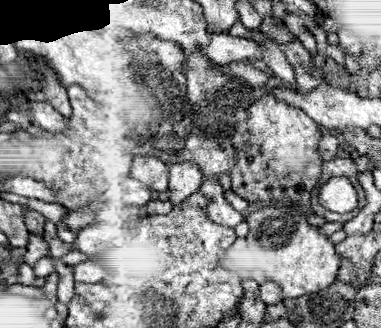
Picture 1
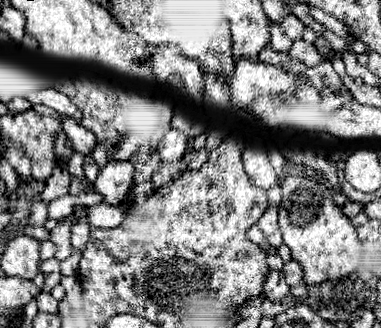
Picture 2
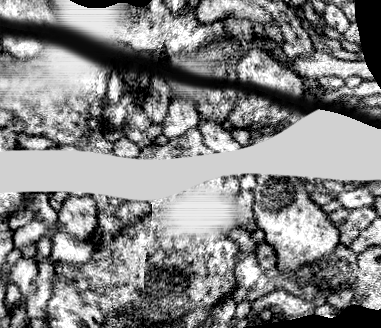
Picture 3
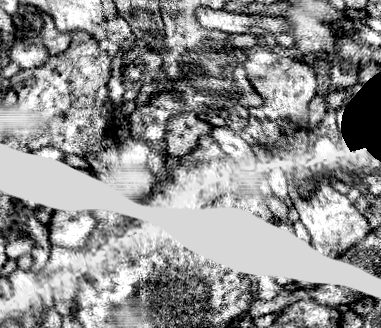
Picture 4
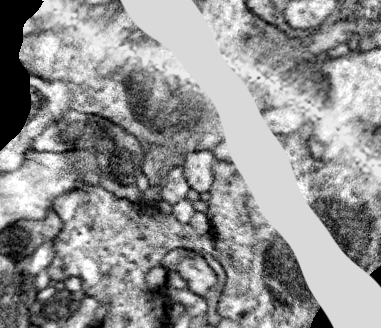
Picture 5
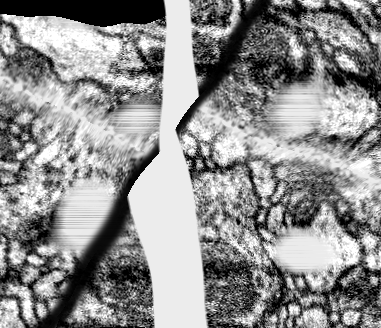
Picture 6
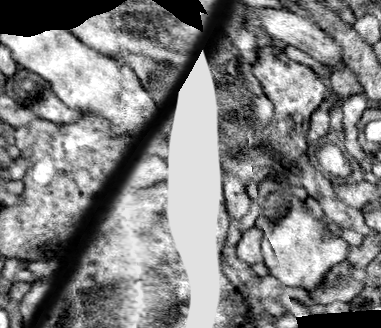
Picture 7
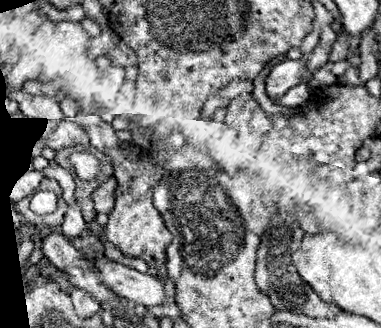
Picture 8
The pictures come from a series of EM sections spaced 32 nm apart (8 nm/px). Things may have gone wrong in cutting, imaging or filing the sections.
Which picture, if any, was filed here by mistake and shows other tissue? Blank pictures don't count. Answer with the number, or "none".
none

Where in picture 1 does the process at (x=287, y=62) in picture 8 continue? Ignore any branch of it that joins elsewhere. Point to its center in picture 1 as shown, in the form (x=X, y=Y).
(x=96, y=239)

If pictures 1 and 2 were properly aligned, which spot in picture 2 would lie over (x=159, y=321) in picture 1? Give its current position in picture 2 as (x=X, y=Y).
(x=189, y=293)

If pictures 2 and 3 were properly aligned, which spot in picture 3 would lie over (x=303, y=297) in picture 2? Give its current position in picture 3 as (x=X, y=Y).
(x=279, y=280)

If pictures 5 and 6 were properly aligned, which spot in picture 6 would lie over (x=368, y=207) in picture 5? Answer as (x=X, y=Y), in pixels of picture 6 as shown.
(x=256, y=299)

